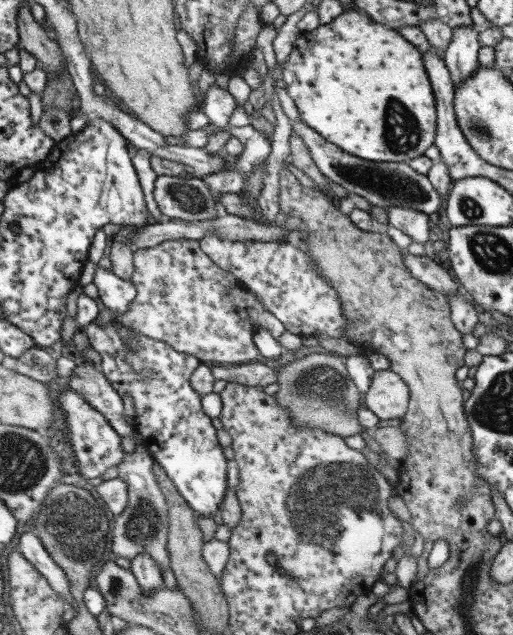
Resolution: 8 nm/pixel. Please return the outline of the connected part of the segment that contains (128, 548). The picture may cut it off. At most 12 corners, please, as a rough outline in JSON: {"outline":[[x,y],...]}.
{"outline":[[148,452],[124,453],[112,554],[169,567],[168,513]]}

